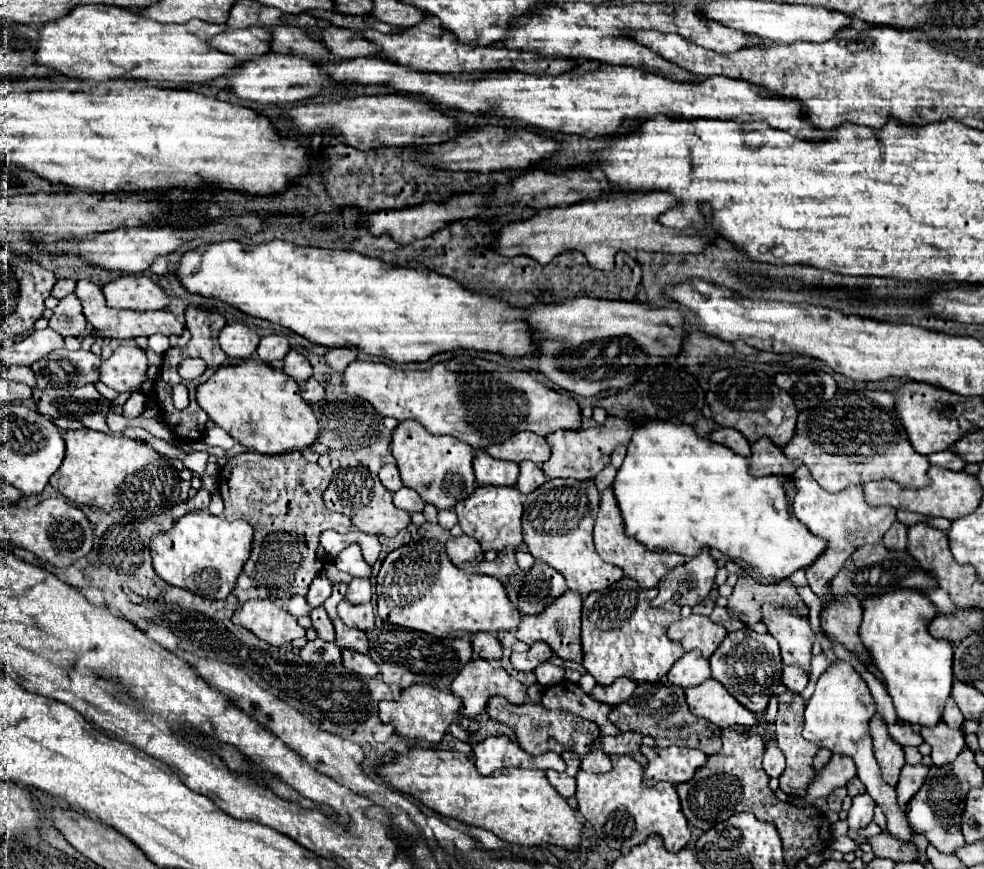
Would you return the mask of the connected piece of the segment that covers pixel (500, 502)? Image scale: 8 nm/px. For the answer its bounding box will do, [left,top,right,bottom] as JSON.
[456,487,524,551]

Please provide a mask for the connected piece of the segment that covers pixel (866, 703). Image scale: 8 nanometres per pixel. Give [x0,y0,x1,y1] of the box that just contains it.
[802,661,914,841]

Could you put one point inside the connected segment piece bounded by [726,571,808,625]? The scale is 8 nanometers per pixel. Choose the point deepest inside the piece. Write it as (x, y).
(746, 601)

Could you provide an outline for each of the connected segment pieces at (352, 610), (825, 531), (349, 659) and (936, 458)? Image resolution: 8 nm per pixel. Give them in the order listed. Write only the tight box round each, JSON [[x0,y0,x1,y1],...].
[[338,601,374,631],[792,465,896,597],[342,649,378,679],[928,449,966,471]]

